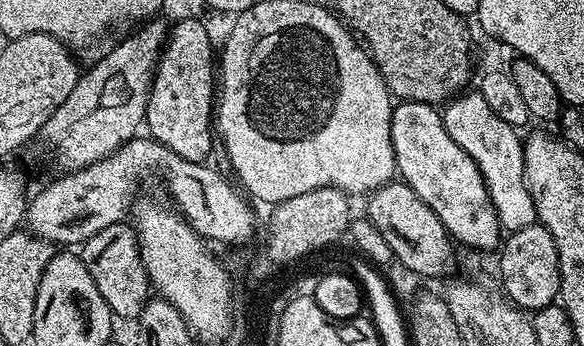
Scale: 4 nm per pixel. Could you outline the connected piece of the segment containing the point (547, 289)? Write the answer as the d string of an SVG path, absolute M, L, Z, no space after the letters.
M539 221L526 229L511 232L499 248L499 286L505 295L525 312L531 313L557 302L560 293L560 266L554 237Z

